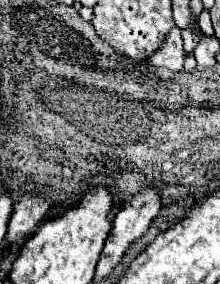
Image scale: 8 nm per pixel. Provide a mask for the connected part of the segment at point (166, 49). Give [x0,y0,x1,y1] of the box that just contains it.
[149,25,183,71]

